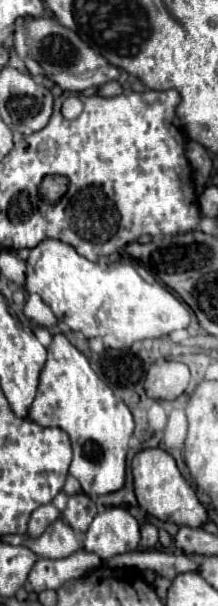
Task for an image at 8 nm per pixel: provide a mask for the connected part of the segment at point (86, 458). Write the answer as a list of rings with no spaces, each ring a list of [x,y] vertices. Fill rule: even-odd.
[[[54,334],[46,352],[48,358],[40,372],[38,394],[26,418],[42,426],[58,426],[70,436],[74,452],[70,474],[80,480],[80,486],[88,496],[120,490],[126,480],[128,440],[134,432],[130,410],[96,376],[86,356],[78,352],[64,334]]]

